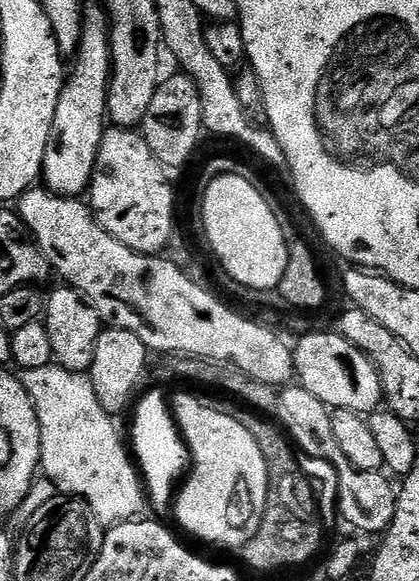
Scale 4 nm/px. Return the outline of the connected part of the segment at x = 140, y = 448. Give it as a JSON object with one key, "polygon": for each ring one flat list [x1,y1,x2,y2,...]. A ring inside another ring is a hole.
{"polygon":[[150,391,142,399,140,397,133,413,132,453,144,482,149,508,152,507,157,512,155,514,162,517,164,516,162,514,171,510,176,489,176,475,181,472,183,474,189,466,186,442,174,422,168,399,167,397,165,399,162,392]]}

